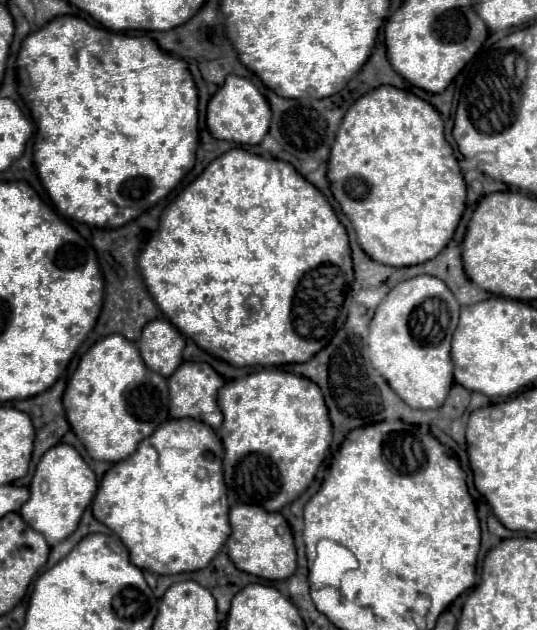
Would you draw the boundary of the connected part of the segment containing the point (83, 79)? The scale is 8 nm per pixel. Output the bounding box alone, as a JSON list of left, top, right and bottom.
[17,16,198,228]

